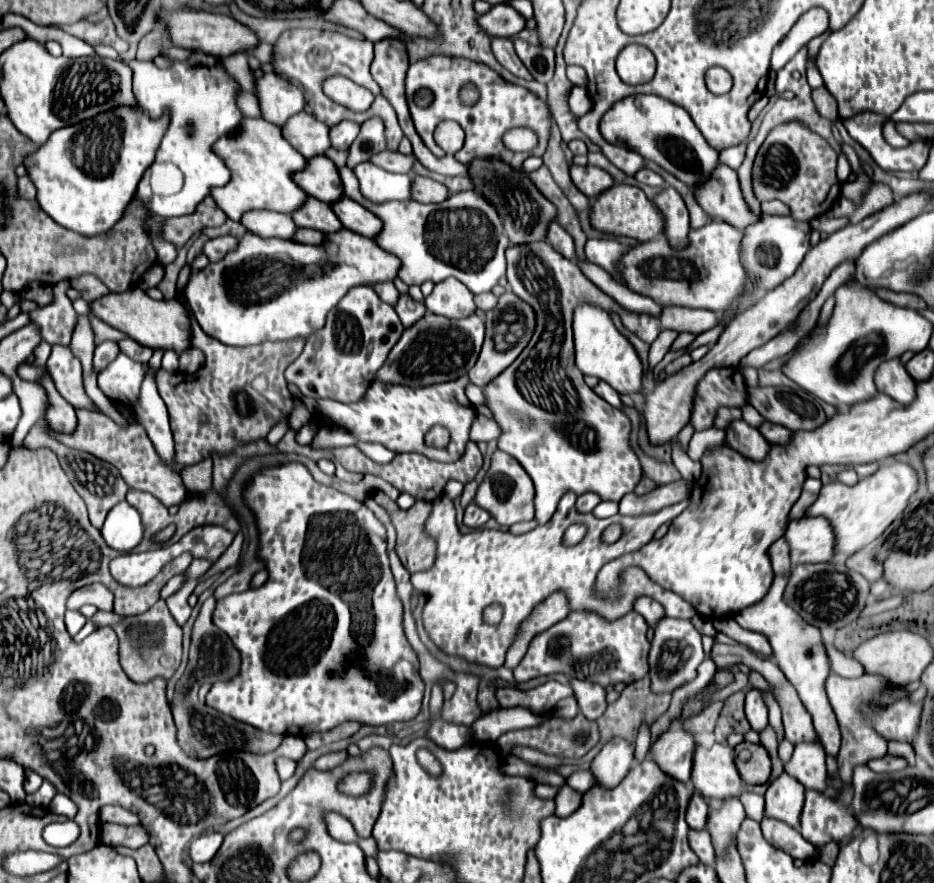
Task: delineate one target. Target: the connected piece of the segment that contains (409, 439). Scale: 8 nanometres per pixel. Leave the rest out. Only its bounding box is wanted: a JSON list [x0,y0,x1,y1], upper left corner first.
[312,376,476,462]

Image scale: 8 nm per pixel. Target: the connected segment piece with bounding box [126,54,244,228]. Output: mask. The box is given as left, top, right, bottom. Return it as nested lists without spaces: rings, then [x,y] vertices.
[[[194,54],[186,62],[174,60],[172,66],[166,69],[158,68],[152,61],[133,59],[126,64],[132,66],[132,70],[134,70],[132,90],[134,90],[136,100],[140,100],[138,104],[154,118],[162,114],[162,108],[168,108],[172,114],[170,126],[164,134],[164,140],[156,152],[153,163],[157,165],[176,164],[184,174],[184,186],[180,192],[170,194],[170,196],[158,196],[158,194],[152,194],[150,167],[144,173],[136,194],[142,200],[146,200],[144,204],[152,214],[152,218],[148,218],[148,224],[146,224],[150,228],[150,226],[160,226],[160,222],[168,216],[192,214],[196,210],[196,206],[210,194],[212,186],[228,184],[230,170],[212,152],[212,144],[220,136],[228,136],[228,134],[236,132],[240,126],[240,120],[244,116],[236,106],[238,84],[216,58],[210,58],[210,56],[206,58],[206,56]]]

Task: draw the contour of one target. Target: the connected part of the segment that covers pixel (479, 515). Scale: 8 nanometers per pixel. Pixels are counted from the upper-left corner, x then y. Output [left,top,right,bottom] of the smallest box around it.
[464,502,490,528]

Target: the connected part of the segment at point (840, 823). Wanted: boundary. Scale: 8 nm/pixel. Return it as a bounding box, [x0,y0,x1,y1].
[800,790,858,846]

